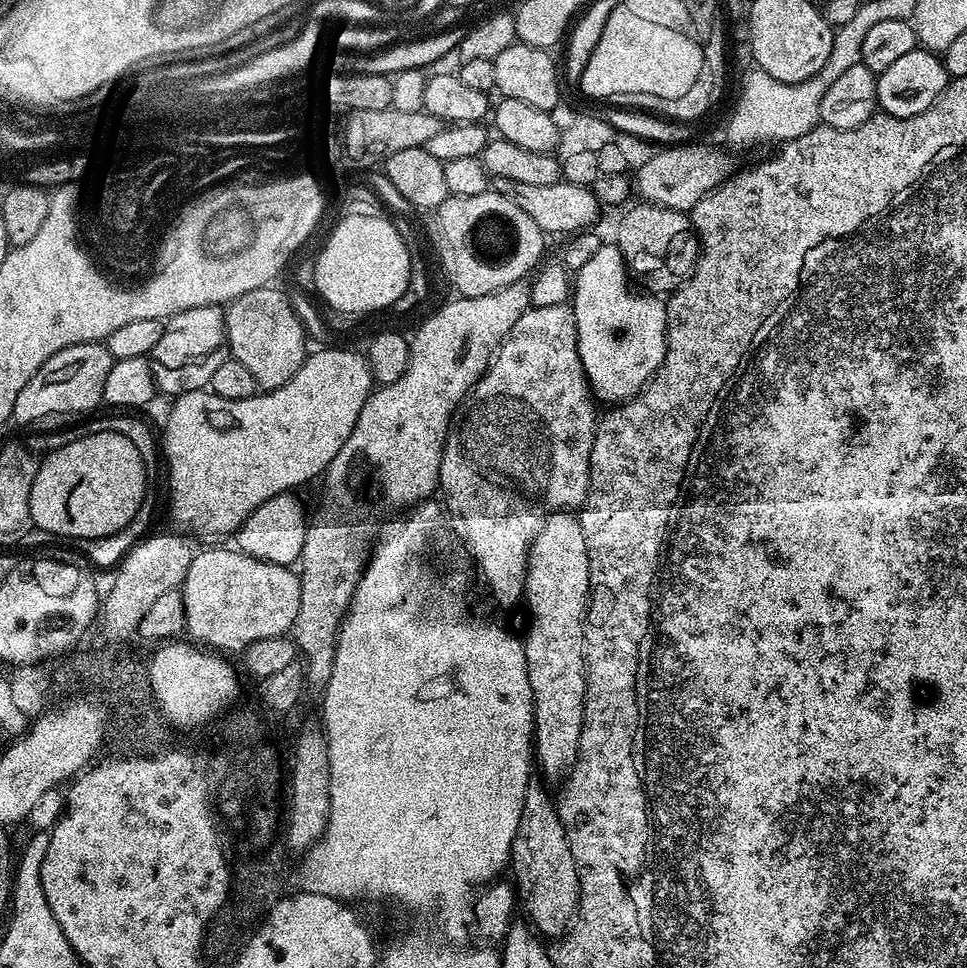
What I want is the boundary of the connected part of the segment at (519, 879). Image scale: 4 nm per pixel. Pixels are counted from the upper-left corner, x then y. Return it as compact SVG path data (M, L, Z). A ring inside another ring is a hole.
M529 779L526 794L522 802L522 818L518 822L518 830L514 834L512 854L510 857L511 879L514 881L514 892L517 903L525 912L523 915L529 925L543 937L558 938L567 931L567 927L575 917L576 907L580 899L580 875L574 862L574 854L570 854L570 842L566 838L566 830L560 821L560 809L557 803L548 797L549 785L543 779Z

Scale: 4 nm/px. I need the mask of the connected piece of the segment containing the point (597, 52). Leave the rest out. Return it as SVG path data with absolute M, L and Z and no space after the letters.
M616 10L606 18L602 38L585 66L582 88L585 93L590 90L647 90L674 100L694 86L702 62L703 50L692 48L686 35L646 22L627 10Z

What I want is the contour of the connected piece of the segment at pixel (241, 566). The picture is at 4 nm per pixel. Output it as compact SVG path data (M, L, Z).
M232 546L208 548L205 552L197 551L190 562L190 570L186 570L182 591L186 606L184 627L187 635L192 635L193 637L189 637L193 641L220 654L229 654L228 652L240 654L246 646L250 646L250 642L262 642L262 638L274 638L291 633L298 618L299 575L287 564L267 564L250 558Z

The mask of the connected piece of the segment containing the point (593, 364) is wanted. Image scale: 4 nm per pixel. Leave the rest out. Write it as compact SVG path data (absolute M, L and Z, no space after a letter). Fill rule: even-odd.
M604 242L586 262L586 266L576 271L571 289L570 307L578 334L578 358L582 362L584 377L588 380L589 392L601 405L608 404L604 406L619 406L626 400L633 400L659 370L668 345L667 303L659 295L645 294L635 287L632 289L628 280L630 269L620 249L615 243Z

